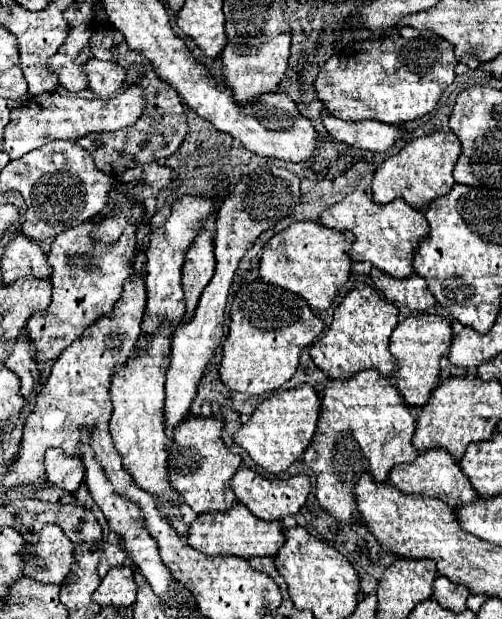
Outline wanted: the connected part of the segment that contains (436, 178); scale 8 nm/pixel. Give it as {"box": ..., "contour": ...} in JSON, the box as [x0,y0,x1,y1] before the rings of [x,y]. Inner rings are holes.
{"box":[373,132,461,208],"contour":[[[433,132],[407,142],[399,154],[387,158],[373,176],[373,200],[377,204],[387,204],[393,198],[403,198],[411,208],[423,208],[437,196],[449,194],[453,188],[453,166],[459,158],[461,142],[453,132]]]}

